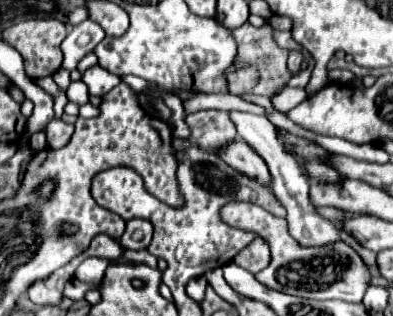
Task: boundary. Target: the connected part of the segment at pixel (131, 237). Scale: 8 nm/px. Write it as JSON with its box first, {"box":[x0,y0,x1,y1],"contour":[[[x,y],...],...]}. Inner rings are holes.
{"box":[119,219,153,249],"contour":[[[131,219],[127,221],[127,229],[123,233],[123,237],[119,239],[119,243],[125,249],[147,249],[151,243],[151,233],[153,233],[153,225],[145,219]]]}

